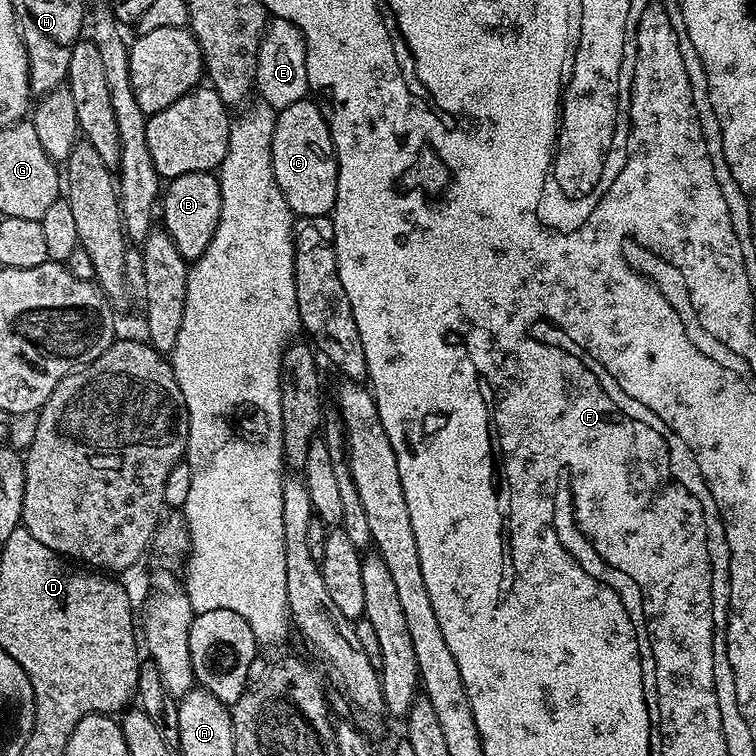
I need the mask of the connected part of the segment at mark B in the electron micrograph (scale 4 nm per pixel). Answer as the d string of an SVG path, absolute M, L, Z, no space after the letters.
M195 172L182 174L178 178L167 181L162 192L162 212L164 208L164 231L174 238L174 246L191 262L197 260L210 246L210 238L214 238L214 230L218 230L220 211L222 210L222 194L220 193L220 177L211 172Z

